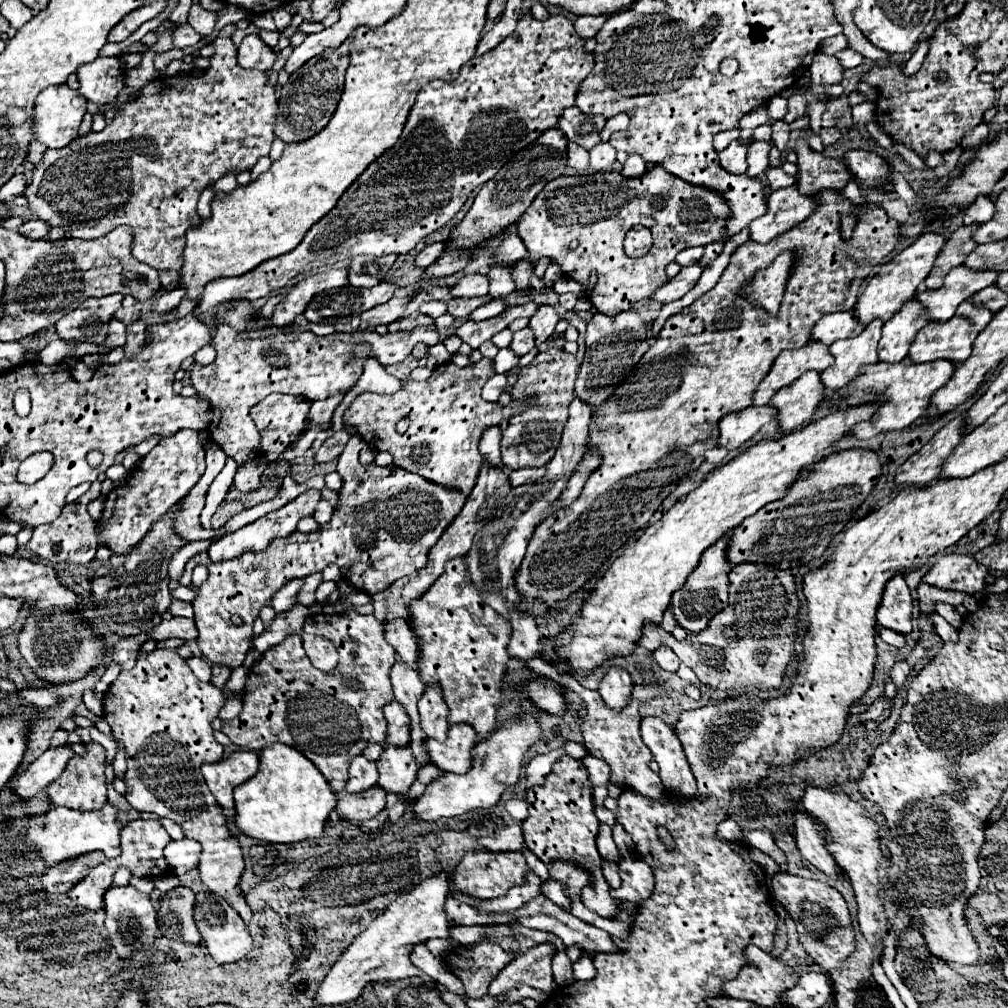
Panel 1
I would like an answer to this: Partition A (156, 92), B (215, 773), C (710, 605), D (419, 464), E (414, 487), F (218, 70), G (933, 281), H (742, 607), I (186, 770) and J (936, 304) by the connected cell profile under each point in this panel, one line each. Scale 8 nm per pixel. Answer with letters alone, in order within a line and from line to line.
A F
B
C
D
E
G
H
I
J

